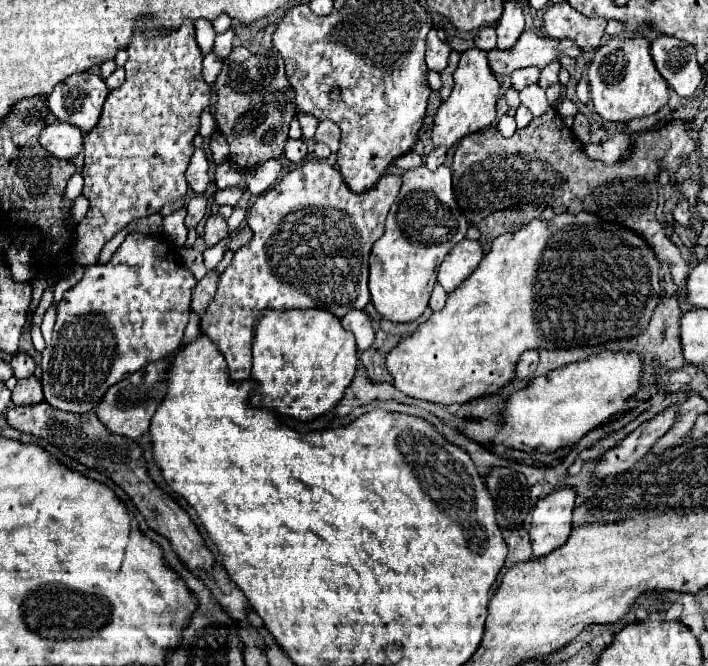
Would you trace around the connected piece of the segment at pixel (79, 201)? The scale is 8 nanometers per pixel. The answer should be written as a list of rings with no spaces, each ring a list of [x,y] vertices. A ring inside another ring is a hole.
[[[78,196],[78,198],[74,200],[74,206],[72,206],[72,218],[74,218],[76,222],[80,222],[80,220],[86,216],[86,212],[88,212],[88,200],[86,200],[84,196]]]

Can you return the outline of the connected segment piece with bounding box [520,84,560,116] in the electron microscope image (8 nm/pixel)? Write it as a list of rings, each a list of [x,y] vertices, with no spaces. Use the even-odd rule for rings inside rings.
[[[538,84],[524,88],[524,90],[520,92],[520,100],[522,100],[522,104],[524,104],[526,108],[530,108],[530,112],[532,112],[534,116],[544,114],[550,106],[556,108],[556,110],[558,110],[558,106],[560,106],[560,100],[554,100],[554,102],[550,104],[548,98],[546,98],[546,94],[544,94],[544,90],[542,90]]]

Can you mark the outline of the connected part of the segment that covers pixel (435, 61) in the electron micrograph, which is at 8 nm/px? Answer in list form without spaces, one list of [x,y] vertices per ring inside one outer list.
[[[432,28],[428,32],[428,38],[426,38],[426,64],[428,64],[428,70],[442,72],[448,64],[450,52],[452,52],[450,46],[446,42],[440,42],[440,38],[436,36],[436,30]]]

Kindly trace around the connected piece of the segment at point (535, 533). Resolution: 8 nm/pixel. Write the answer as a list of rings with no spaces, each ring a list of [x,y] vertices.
[[[560,488],[538,500],[530,524],[532,558],[542,558],[568,540],[574,498],[574,488]]]

